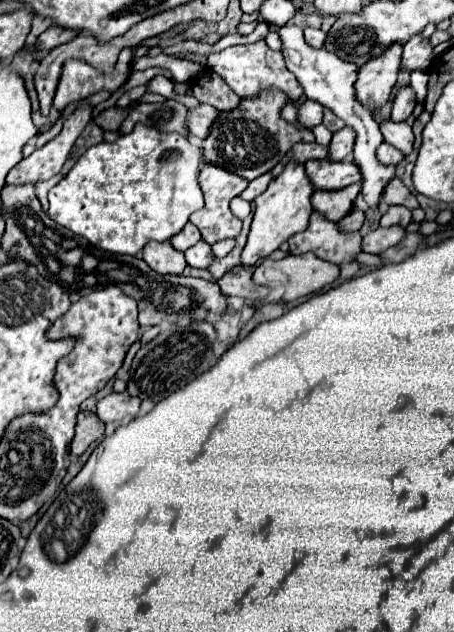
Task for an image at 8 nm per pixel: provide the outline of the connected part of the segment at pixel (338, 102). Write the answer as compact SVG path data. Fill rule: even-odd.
M292 25L292 27L280 27L278 35L284 41L284 47L282 47L284 61L288 63L288 69L296 75L298 83L302 85L306 99L318 101L324 107L332 109L348 127L354 129L356 141L354 141L354 153L352 155L354 155L354 163L358 165L358 169L362 173L362 195L364 195L364 201L370 207L378 207L380 197L382 197L386 185L394 177L394 169L392 167L384 167L384 165L380 165L376 161L374 149L378 149L378 145L384 139L382 139L380 127L374 121L372 113L364 105L360 105L356 101L356 97L354 97L354 81L356 81L356 75L358 75L358 67L352 65L352 63L348 63L348 61L340 61L340 57L336 57L334 53L330 53L326 49L312 49L304 41L302 29L296 27L296 25Z

